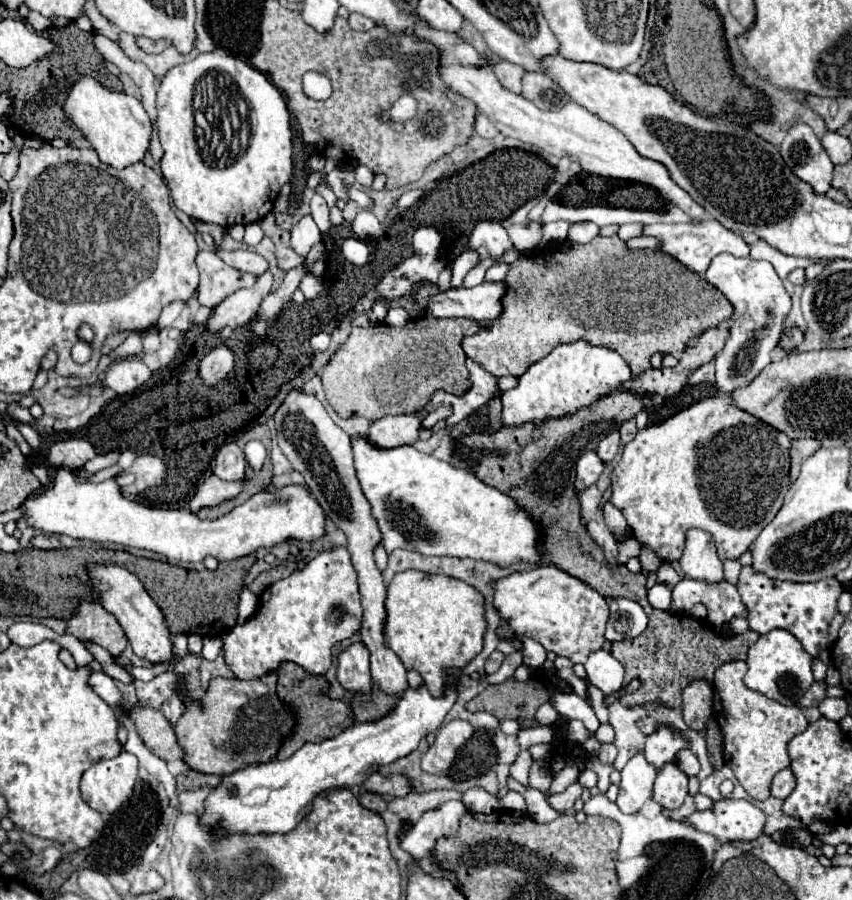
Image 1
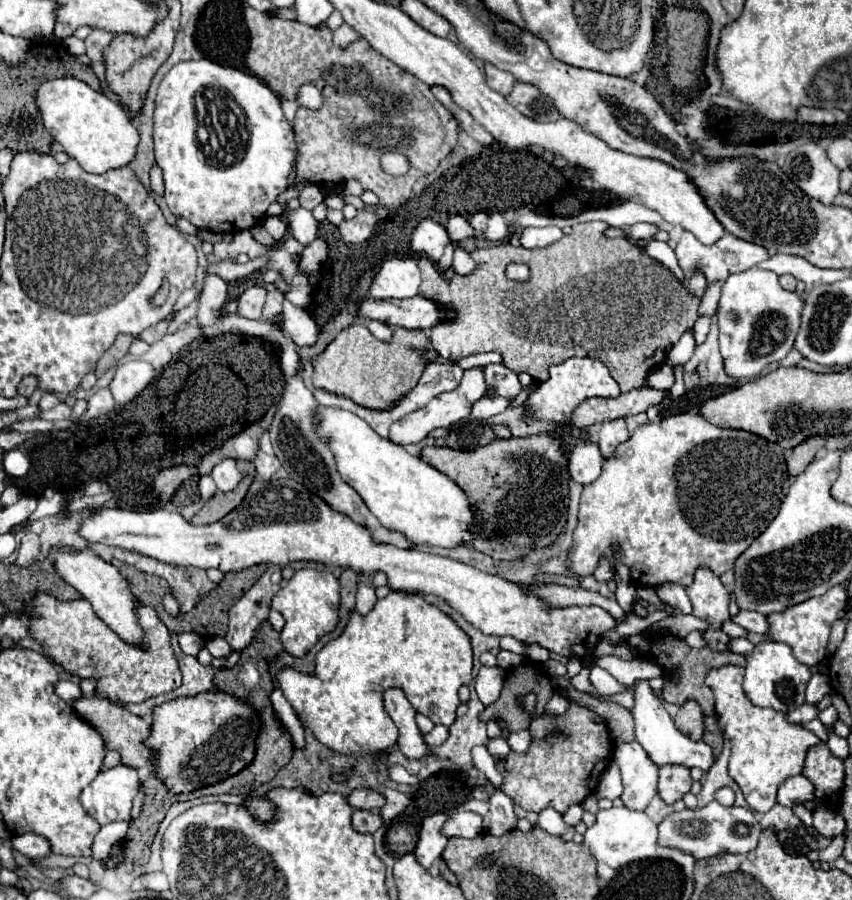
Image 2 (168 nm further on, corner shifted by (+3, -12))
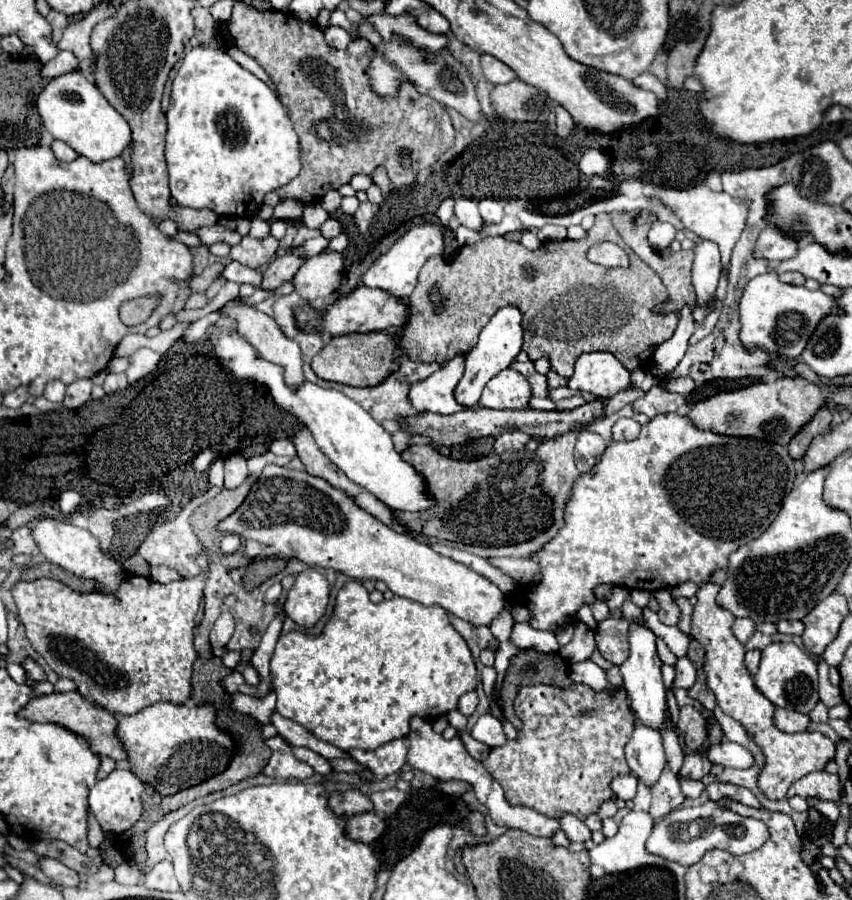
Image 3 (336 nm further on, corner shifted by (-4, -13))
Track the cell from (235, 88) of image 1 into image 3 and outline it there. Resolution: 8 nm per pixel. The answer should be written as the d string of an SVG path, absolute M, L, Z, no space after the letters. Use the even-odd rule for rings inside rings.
M199 45L185 55L173 81L167 123L165 157L169 187L173 199L183 207L209 207L219 217L251 217L261 207L265 193L289 183L301 169L299 139L275 91L227 57L219 47Z

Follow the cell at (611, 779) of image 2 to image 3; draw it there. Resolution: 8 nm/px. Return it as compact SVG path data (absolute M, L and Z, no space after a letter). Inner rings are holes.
M619 775L613 779L611 783L611 789L613 793L619 797L619 799L633 799L635 793L637 793L637 779L633 775Z

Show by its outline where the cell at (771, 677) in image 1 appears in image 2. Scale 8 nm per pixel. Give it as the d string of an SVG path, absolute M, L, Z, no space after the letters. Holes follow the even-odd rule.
M764 640L754 646L748 658L746 676L744 676L744 692L752 704L762 706L762 708L774 708L778 712L788 714L806 702L804 690L810 676L812 676L810 668L794 658L792 648L788 644Z

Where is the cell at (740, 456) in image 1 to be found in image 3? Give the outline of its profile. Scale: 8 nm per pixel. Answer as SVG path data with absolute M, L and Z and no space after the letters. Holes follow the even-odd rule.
M675 413L657 415L647 425L641 427L641 433L639 433L637 439L633 439L633 441L611 441L607 445L605 453L601 455L599 463L595 463L595 467L591 467L591 471L579 475L573 481L571 497L565 505L565 525L537 553L531 553L531 559L535 563L539 563L539 567L541 567L539 583L529 585L527 589L517 589L513 595L509 595L509 599L515 601L515 595L517 595L517 601L521 601L529 609L529 613L531 613L529 625L531 627L559 633L569 625L571 617L583 605L595 603L593 589L601 583L619 585L619 587L627 587L627 589L641 589L641 591L649 591L649 593L663 589L663 587L675 587L675 585L681 585L685 581L705 583L715 569L727 567L727 559L737 547L747 545L751 539L759 537L773 523L775 515L779 513L779 509L783 505L783 499L789 495L789 491L793 487L793 481L795 481L793 459L789 457L787 447L783 447L783 445L775 445L775 443L771 445L767 441L759 441L759 439L751 439L751 437L727 437L727 435L717 435L717 433L711 433L711 431L701 431L701 429L693 427L689 417L681 417L681 415L675 415Z

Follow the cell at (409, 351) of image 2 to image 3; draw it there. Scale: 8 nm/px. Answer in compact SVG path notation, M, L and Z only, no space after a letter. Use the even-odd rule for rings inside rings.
M369 331L369 333L351 333L351 335L339 335L333 337L311 361L313 371L317 377L325 381L337 381L353 387L371 387L371 383L379 383L379 379L385 379L391 371L395 371L395 353L397 341L393 335L381 333L381 331Z

